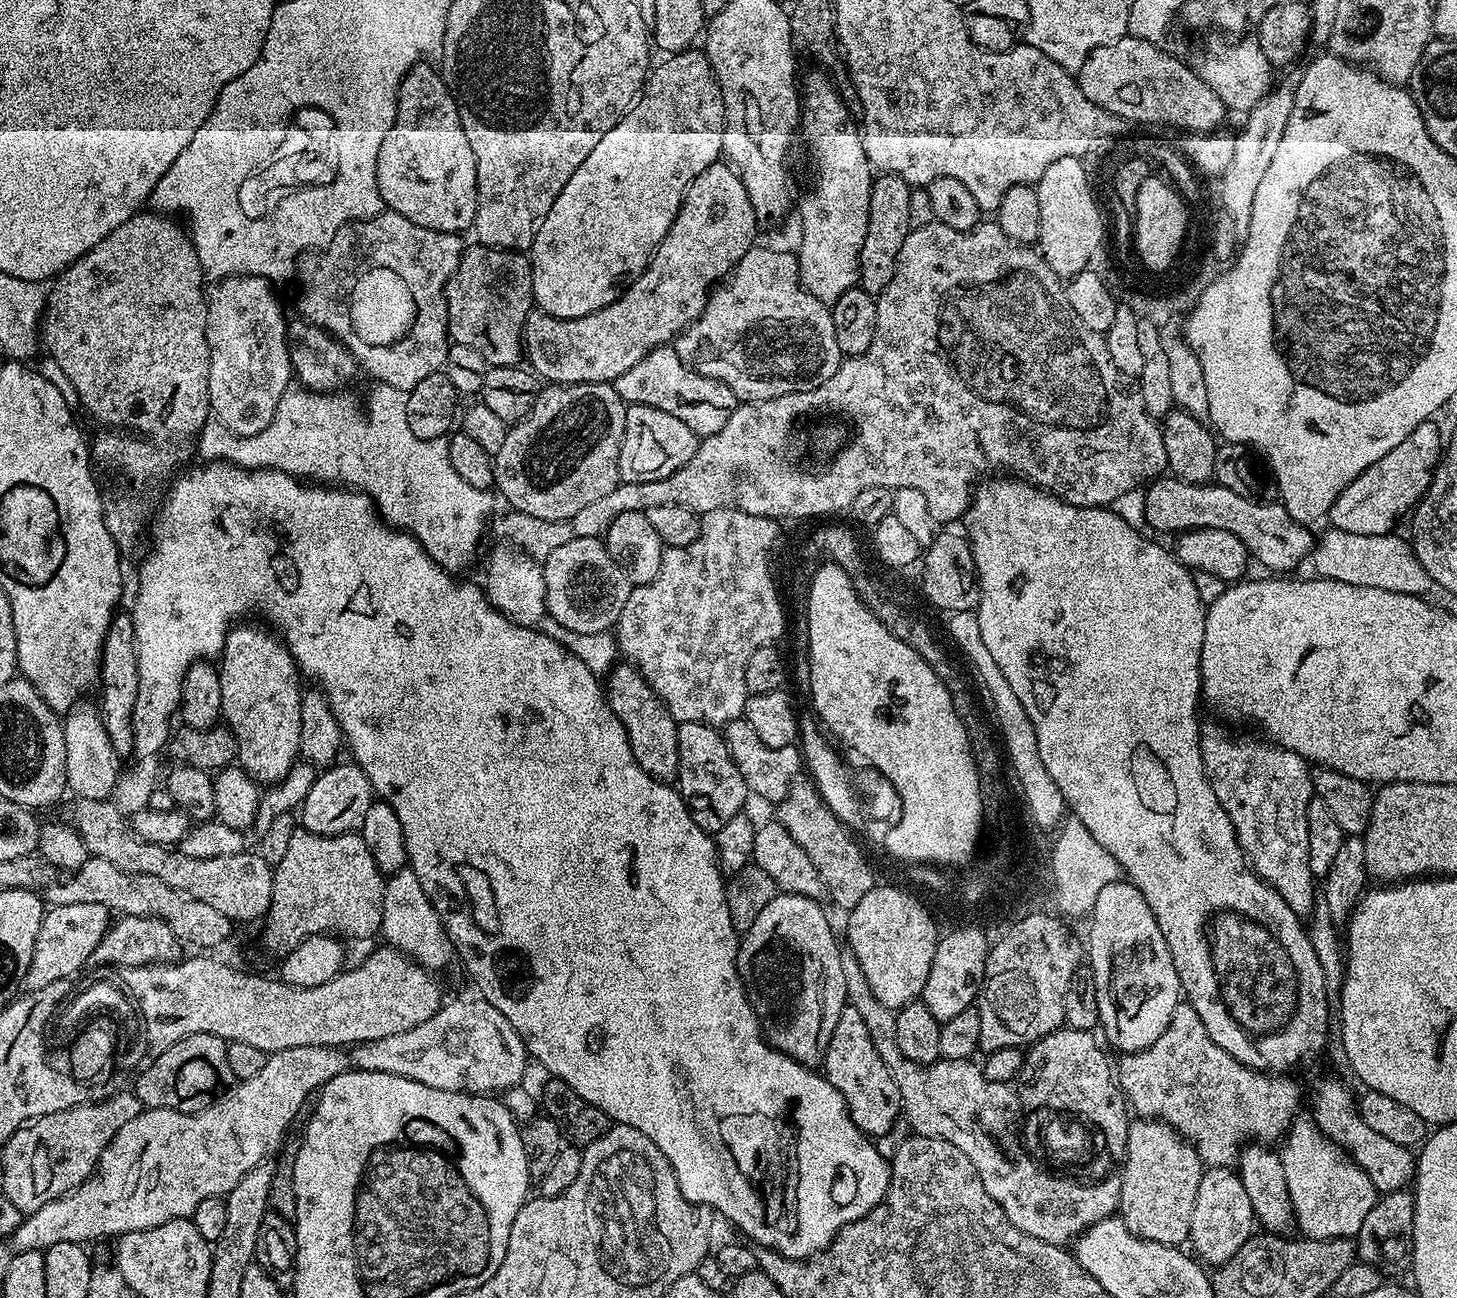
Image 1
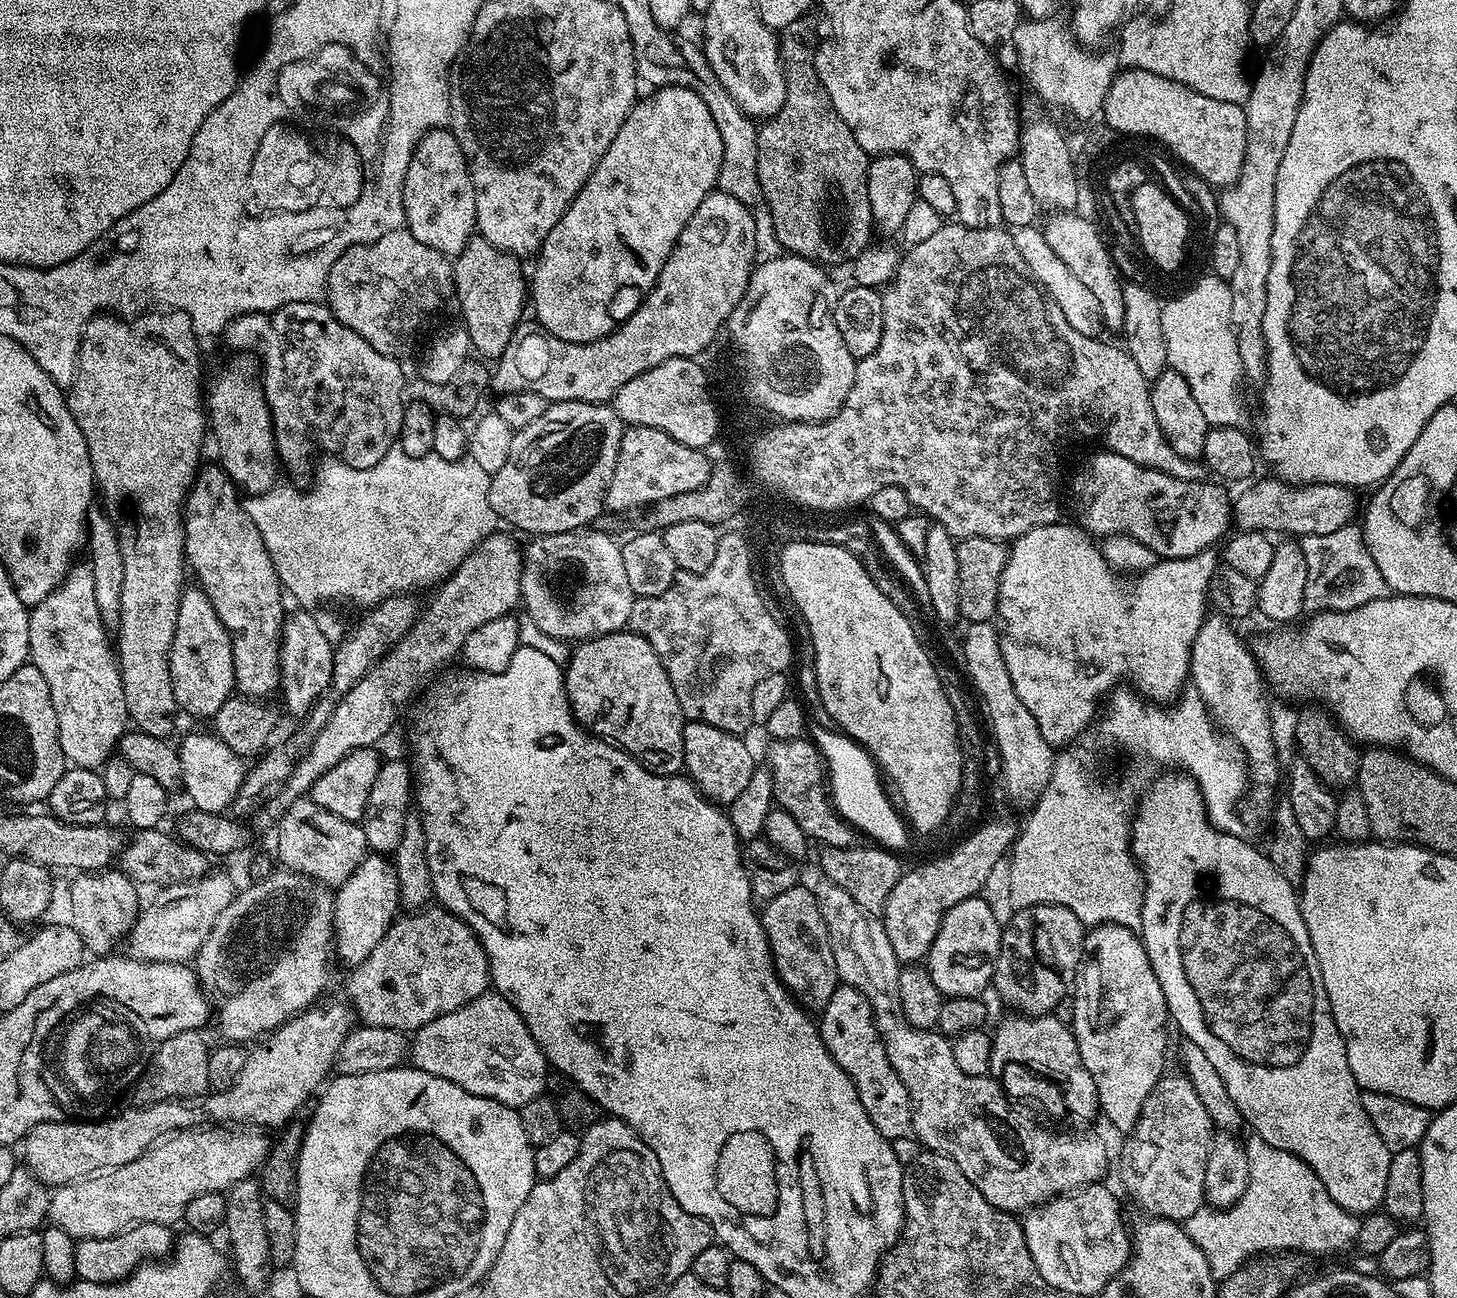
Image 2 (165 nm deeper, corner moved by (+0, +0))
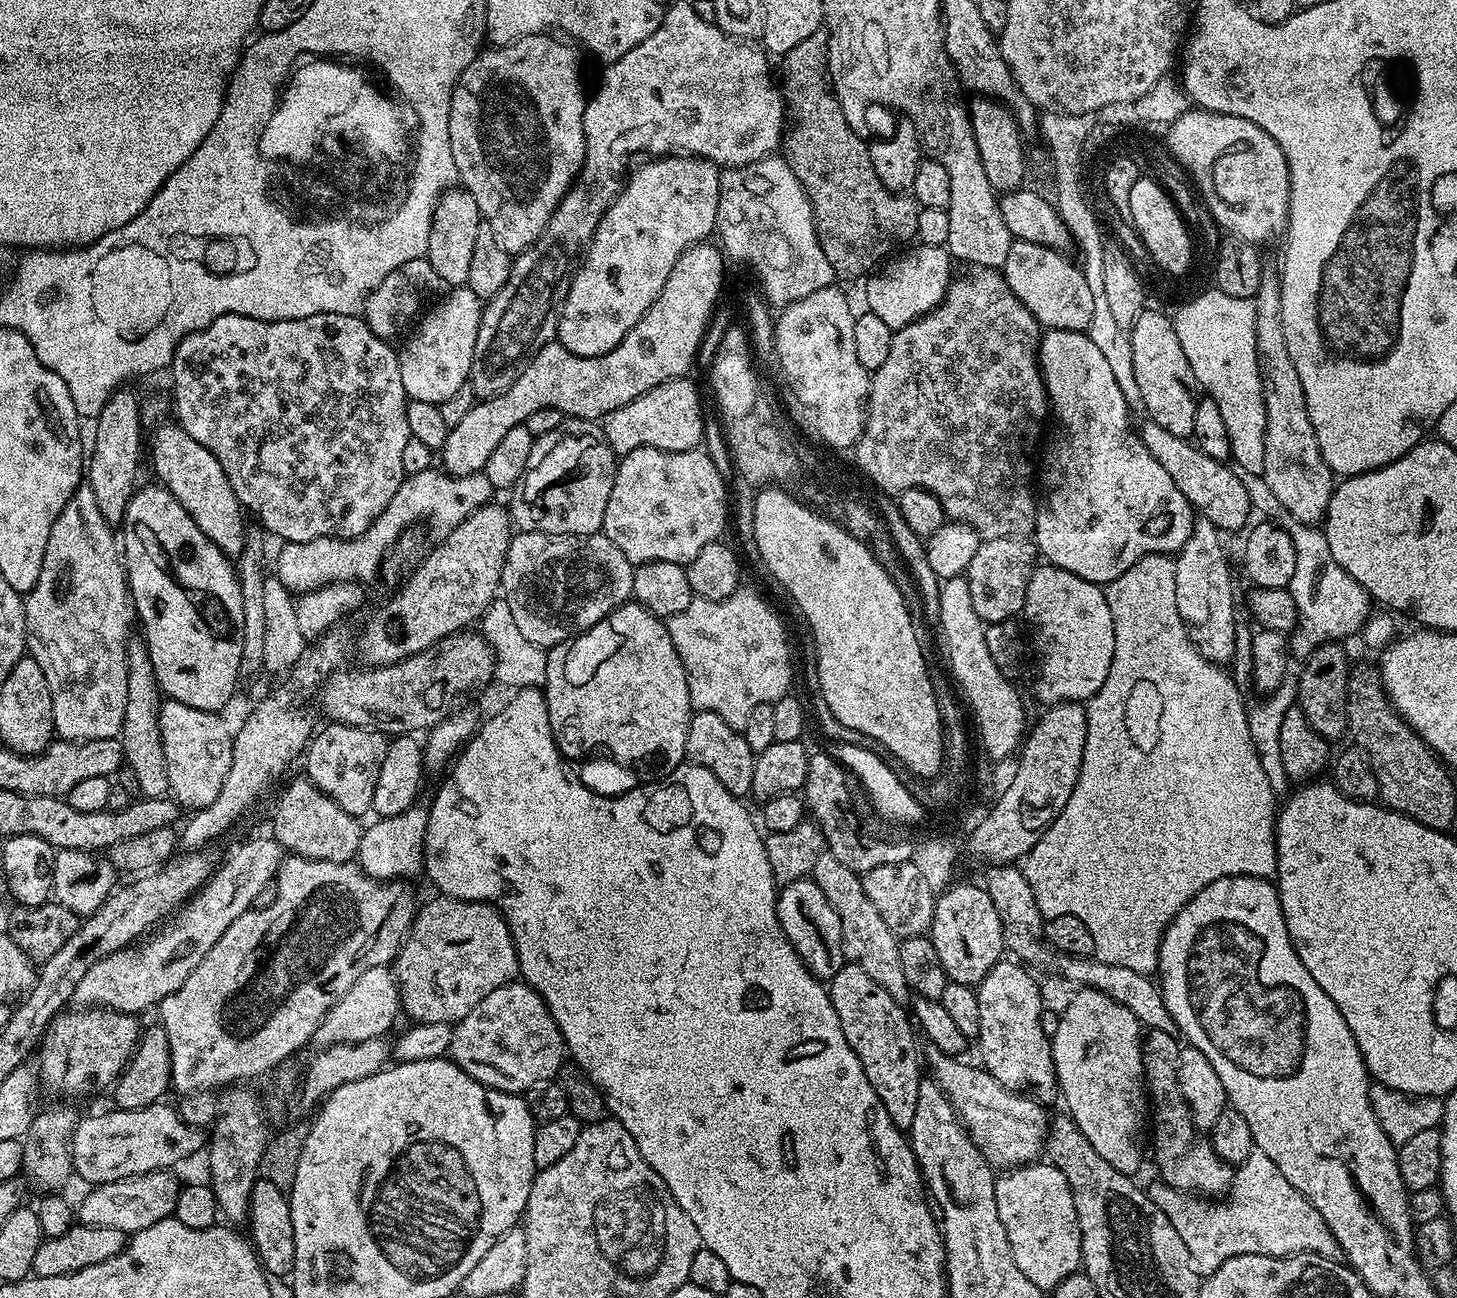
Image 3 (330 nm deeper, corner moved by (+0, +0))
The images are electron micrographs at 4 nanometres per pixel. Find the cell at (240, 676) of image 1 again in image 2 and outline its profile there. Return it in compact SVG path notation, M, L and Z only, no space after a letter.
M205 463L197 471L196 481L184 499L184 558L187 567L197 576L199 588L210 598L210 606L222 618L222 626L230 634L234 654L236 688L249 698L268 698L280 687L280 635L284 629L286 593L270 562L270 554L258 534L258 526L246 514L244 500L232 479L219 463Z

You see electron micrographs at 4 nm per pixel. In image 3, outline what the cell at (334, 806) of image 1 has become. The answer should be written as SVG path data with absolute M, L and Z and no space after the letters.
M325 723L325 728L313 735L303 757L307 779L322 790L346 814L364 818L372 812L374 786L378 786L378 774L382 771L382 762L386 759L389 737L383 732L374 732L370 728L359 728L349 724Z

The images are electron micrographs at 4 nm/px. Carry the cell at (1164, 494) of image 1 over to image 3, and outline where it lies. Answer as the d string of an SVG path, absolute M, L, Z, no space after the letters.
M1053 328L1041 335L1038 359L1048 391L1050 416L1056 419L1052 441L1044 452L1045 496L1036 505L1034 543L1039 555L1055 568L1070 570L1070 574L1078 574L1091 584L1107 586L1145 554L1179 552L1192 533L1193 506L1178 490L1174 478L1158 466L1154 454L1146 450L1134 424L1132 428L1122 386L1118 386L1098 346L1084 332Z

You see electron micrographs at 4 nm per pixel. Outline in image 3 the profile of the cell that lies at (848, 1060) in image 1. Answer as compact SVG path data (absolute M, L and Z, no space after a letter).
M846 962L842 970L834 974L827 989L834 1010L838 1010L842 1034L846 1034L850 1050L858 1054L858 1062L862 1062L862 1070L866 1070L866 1078L870 1078L870 1086L874 1086L874 1094L878 1094L882 1106L886 1106L886 1114L890 1114L890 1122L901 1130L911 1129L914 1110L918 1106L922 1056L918 1048L916 1052L918 1036L905 1005L890 998L890 994L886 994L886 990L882 990L882 986L878 986L878 982L874 982L874 978L870 978L870 974L857 964Z

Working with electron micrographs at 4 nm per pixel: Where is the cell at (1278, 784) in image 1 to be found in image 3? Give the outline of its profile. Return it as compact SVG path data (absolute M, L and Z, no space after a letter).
M1203 518L1193 519L1192 533L1186 538L1186 546L1182 546L1175 553L1176 569L1174 570L1174 590L1178 598L1178 614L1183 618L1184 625L1188 627L1188 636L1192 639L1196 649L1210 662L1221 666L1227 665L1234 654L1234 626L1238 609L1236 609L1236 596L1232 593L1232 572L1228 569L1228 556L1220 545L1222 533L1214 526L1214 522Z

